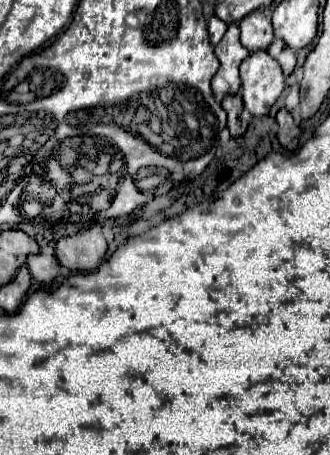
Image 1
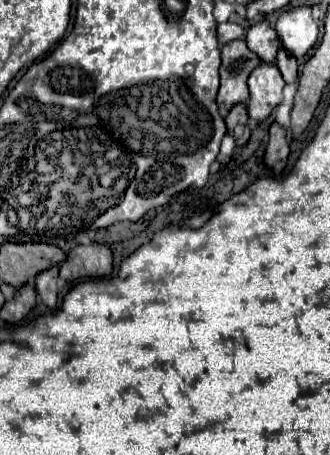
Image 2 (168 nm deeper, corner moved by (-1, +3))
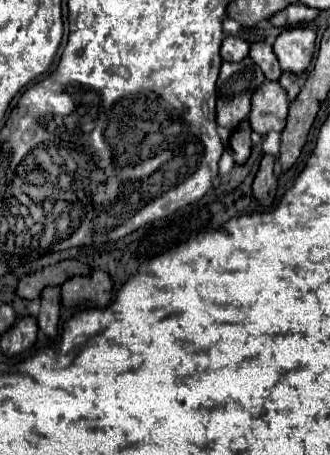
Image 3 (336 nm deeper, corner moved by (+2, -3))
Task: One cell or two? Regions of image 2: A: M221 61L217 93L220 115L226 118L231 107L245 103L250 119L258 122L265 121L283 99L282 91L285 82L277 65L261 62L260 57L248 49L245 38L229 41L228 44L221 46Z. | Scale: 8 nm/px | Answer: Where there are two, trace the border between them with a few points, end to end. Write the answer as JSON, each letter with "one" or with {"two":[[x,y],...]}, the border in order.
{"A":{"two":[[260,61],[246,79],[248,89],[247,103]]}}

